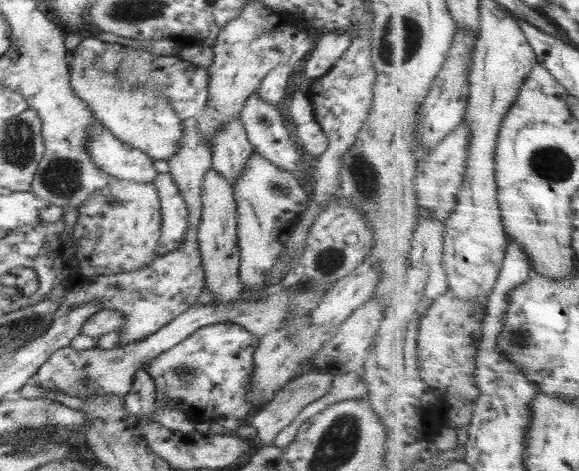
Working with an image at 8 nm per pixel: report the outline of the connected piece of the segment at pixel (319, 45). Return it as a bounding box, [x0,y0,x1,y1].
[304,31,351,79]

